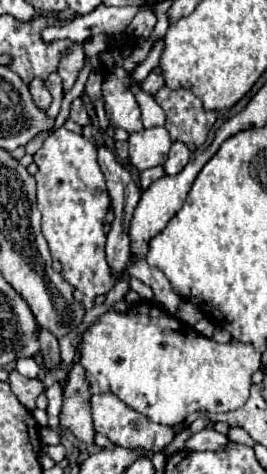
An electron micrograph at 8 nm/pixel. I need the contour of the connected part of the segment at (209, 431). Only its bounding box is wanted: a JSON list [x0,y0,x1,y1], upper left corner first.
[187,428,229,450]

